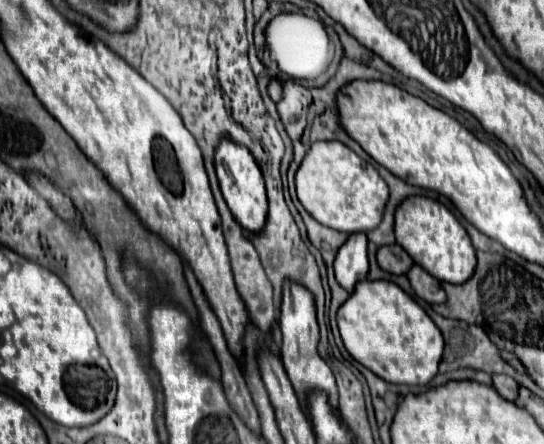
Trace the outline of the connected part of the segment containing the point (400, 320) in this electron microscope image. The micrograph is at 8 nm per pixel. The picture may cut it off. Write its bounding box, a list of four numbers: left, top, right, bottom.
[338,282,444,386]

